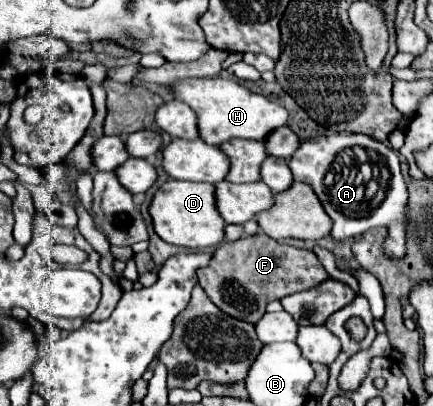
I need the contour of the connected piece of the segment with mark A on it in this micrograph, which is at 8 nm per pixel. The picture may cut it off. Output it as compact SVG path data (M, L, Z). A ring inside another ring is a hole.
M331 133L321 135L309 141L303 141L301 147L289 159L295 181L303 181L313 187L315 195L321 199L327 215L333 219L331 237L347 239L359 237L371 227L385 225L388 237L384 249L393 259L404 257L406 243L407 191L405 181L399 169L399 155L381 141L361 135L361 133ZM363 165L371 167L371 179L363 173Z

